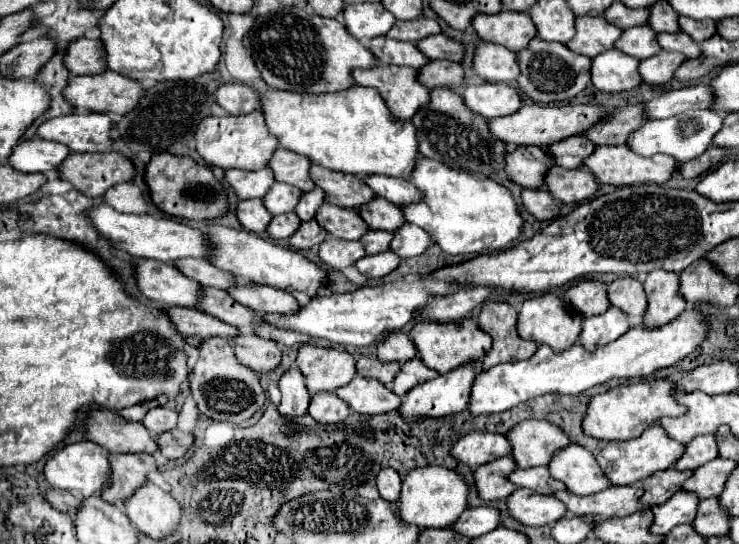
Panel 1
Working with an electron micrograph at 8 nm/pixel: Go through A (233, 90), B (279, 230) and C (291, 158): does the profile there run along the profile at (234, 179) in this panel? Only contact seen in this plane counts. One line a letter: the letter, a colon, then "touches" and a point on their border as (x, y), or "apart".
A: apart
B: apart
C: touches (273, 173)

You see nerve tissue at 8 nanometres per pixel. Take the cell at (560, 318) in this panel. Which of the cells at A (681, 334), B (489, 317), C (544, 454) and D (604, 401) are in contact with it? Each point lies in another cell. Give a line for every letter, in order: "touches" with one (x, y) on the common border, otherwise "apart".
A: touches (554, 350)
B: touches (519, 335)
C: apart
D: apart

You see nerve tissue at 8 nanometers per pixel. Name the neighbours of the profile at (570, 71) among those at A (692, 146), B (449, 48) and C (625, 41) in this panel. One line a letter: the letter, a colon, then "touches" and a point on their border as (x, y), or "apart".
A: apart
B: apart
C: apart

